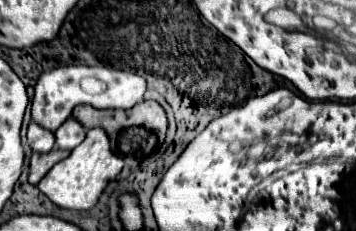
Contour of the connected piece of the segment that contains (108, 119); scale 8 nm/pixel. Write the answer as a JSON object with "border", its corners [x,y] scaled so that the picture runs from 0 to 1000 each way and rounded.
{"border":[[[399,437],[354,481],[264,472],[253,455],[219,455],[202,481],[202,506],[219,515],[242,558],[287,550],[315,610],[315,654],[343,680],[376,680],[376,688],[404,688],[404,680],[427,671],[461,619],[466,558],[472,558],[466,489],[461,489],[455,455],[444,455],[438,437]]]}

